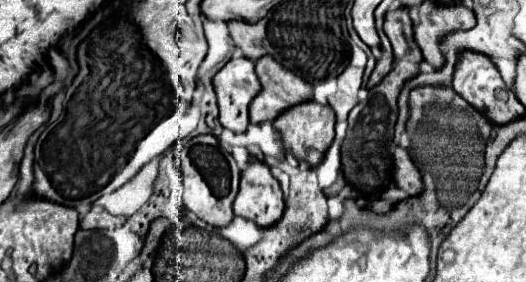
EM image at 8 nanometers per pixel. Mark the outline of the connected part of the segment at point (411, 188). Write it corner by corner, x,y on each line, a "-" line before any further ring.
397,149
393,155
393,163
395,163
395,183
399,185
399,189
403,189
407,195
421,195
423,193
423,179
421,179
421,171
417,169
417,165
411,161
409,153
405,149

